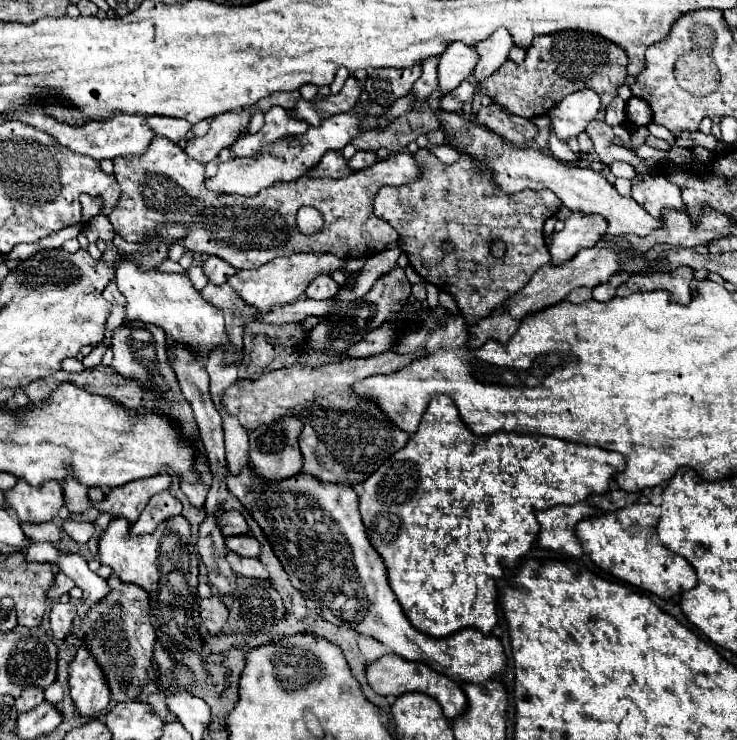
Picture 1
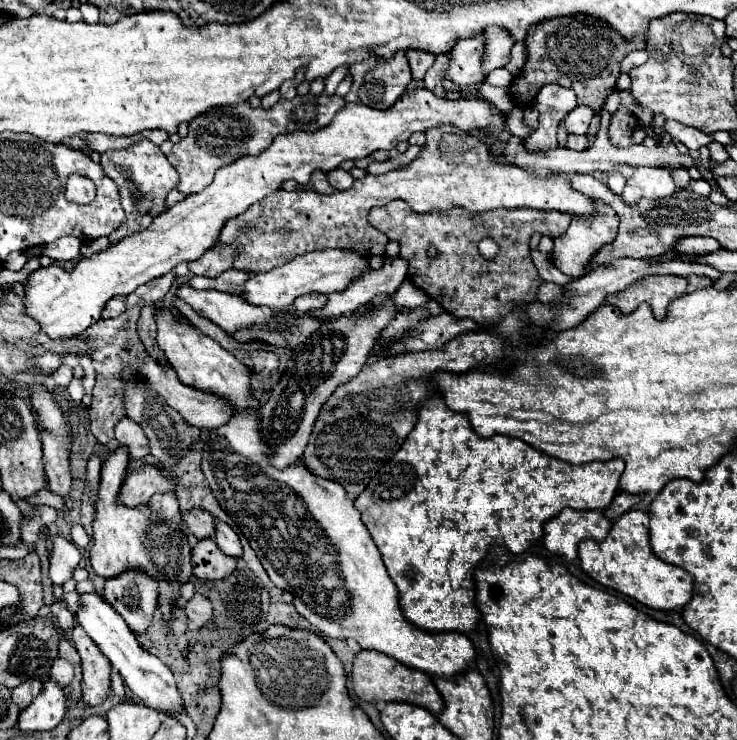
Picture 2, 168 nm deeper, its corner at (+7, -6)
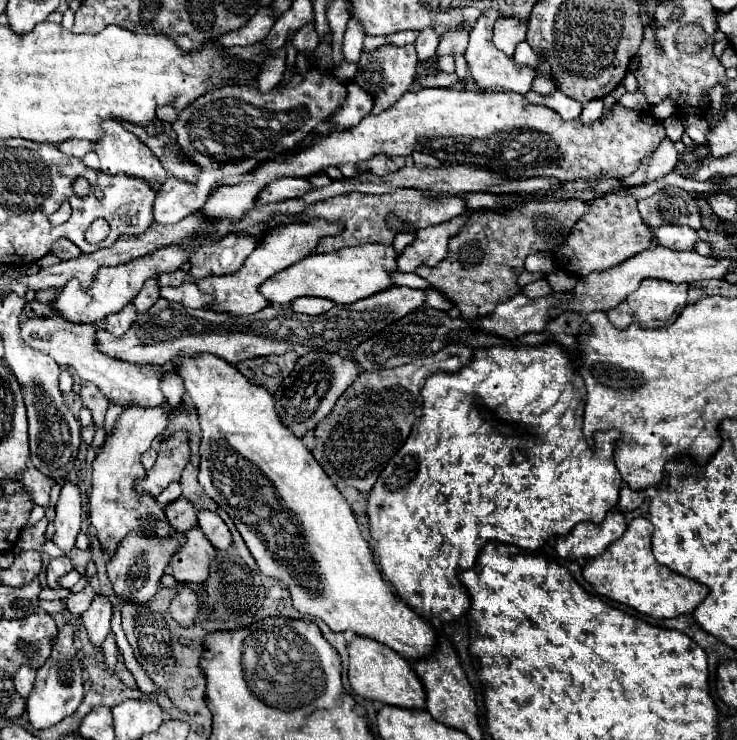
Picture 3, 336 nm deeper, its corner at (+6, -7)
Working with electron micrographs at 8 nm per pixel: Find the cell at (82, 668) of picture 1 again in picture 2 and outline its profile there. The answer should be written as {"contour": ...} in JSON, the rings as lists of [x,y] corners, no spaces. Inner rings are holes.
{"contour":[[[76,621],[72,627],[72,643],[82,657],[82,701],[86,705],[100,705],[110,689],[110,663],[100,655],[96,643],[84,635],[84,629]]]}

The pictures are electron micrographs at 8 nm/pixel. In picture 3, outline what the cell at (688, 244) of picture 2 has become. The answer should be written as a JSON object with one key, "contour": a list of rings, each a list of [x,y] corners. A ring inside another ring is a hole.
{"contour":[[[665,224],[657,228],[655,238],[659,246],[671,248],[671,250],[693,250],[695,242],[699,240],[697,230],[689,226],[675,226],[675,224]]]}

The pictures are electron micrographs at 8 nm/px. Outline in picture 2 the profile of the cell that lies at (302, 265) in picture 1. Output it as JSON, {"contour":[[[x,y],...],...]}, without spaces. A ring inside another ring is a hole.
{"contour":[[[324,249],[324,251],[312,251],[306,255],[300,255],[292,261],[288,261],[282,267],[276,267],[272,271],[250,275],[246,281],[242,297],[252,305],[264,305],[274,311],[288,309],[296,297],[304,293],[338,293],[348,289],[352,281],[356,281],[360,275],[364,275],[370,269],[368,257],[362,257],[356,251],[342,251],[342,249]]]}

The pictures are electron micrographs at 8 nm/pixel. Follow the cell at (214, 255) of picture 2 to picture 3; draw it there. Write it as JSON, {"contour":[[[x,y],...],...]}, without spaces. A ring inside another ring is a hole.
{"contour":[[[225,236],[225,240],[219,240],[217,244],[203,244],[191,256],[191,276],[199,280],[205,276],[233,274],[253,250],[253,236]]]}

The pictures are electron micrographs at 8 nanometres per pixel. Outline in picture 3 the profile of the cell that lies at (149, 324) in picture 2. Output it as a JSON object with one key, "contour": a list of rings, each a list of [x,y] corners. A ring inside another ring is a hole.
{"contour":[[[151,278],[143,284],[143,290],[135,296],[133,304],[137,308],[137,312],[147,312],[159,298],[159,286],[157,286],[157,278]]]}

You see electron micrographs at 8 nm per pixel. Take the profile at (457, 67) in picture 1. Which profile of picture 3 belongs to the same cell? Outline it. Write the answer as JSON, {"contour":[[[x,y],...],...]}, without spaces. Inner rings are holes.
{"contour":[[[489,8],[489,12],[481,14],[477,24],[473,26],[471,30],[471,36],[469,36],[469,46],[465,50],[465,60],[469,64],[469,72],[477,84],[479,90],[495,90],[495,88],[501,88],[501,90],[507,90],[507,92],[517,92],[517,94],[525,94],[531,90],[531,82],[535,78],[535,70],[531,68],[525,68],[525,66],[519,66],[513,62],[513,58],[507,58],[501,50],[495,48],[495,44],[491,42],[491,30],[493,30],[493,24],[497,20],[497,10],[495,8]]]}

